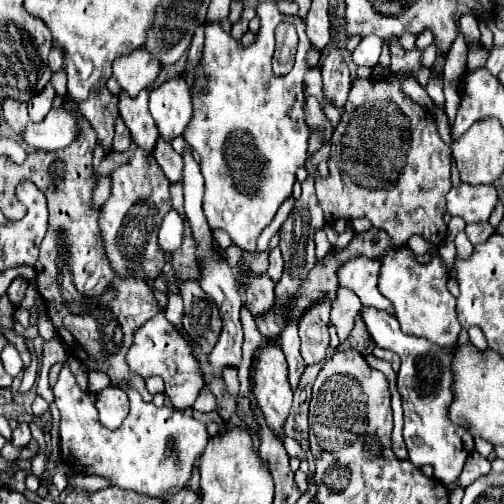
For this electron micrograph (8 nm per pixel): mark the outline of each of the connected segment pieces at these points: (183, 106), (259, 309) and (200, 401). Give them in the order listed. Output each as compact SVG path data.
M175 76L153 88L149 96L149 110L159 126L159 134L167 142L171 142L175 136L181 136L193 116L191 88L187 80Z
M265 274L255 276L247 286L245 306L253 316L267 314L275 304L275 282Z
M205 384L205 386L201 388L199 398L195 400L193 408L195 408L195 410L201 410L201 412L211 412L211 410L215 410L215 396L213 396L213 392L209 390L209 384Z

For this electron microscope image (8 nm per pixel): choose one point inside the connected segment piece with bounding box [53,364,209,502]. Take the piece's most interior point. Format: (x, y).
(136, 456)

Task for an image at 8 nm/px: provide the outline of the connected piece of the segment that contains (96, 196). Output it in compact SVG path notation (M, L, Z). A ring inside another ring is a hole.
M103 176L97 186L95 186L95 192L93 192L93 208L101 208L103 202L107 200L109 196L109 178Z

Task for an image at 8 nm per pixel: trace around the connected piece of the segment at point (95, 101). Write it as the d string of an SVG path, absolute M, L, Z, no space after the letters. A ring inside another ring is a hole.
M107 88L99 92L99 96L91 96L91 100L79 102L81 114L89 120L93 130L97 132L99 144L103 146L105 154L113 152L113 136L115 136L115 118L117 112L117 96L113 96Z

